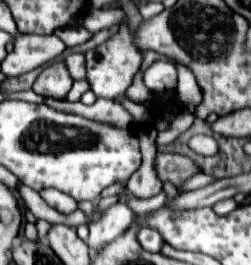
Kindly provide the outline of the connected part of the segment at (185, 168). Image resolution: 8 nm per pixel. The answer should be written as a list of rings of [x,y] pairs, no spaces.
[[[158,151],[156,153],[156,175],[160,177],[160,181],[170,181],[172,185],[176,185],[178,189],[182,189],[182,185],[196,173],[200,173],[202,169],[186,155],[180,153],[164,153]]]

